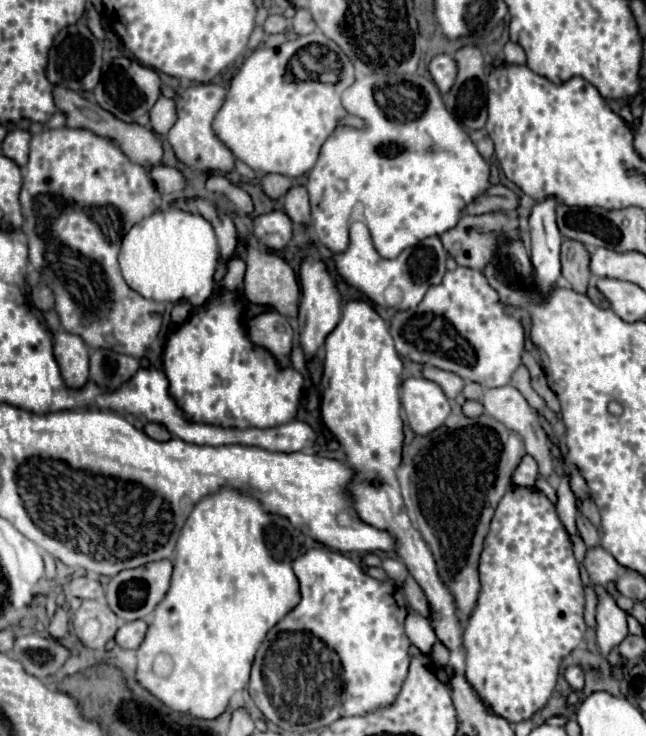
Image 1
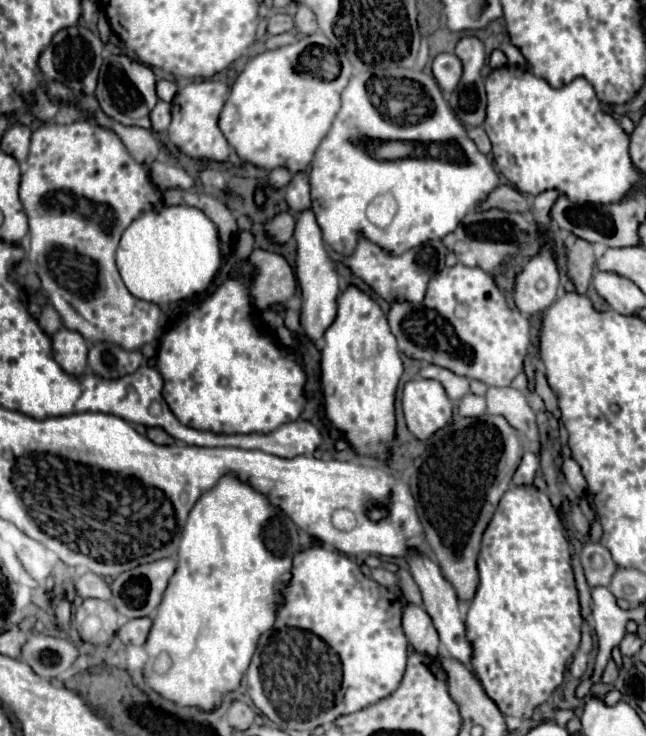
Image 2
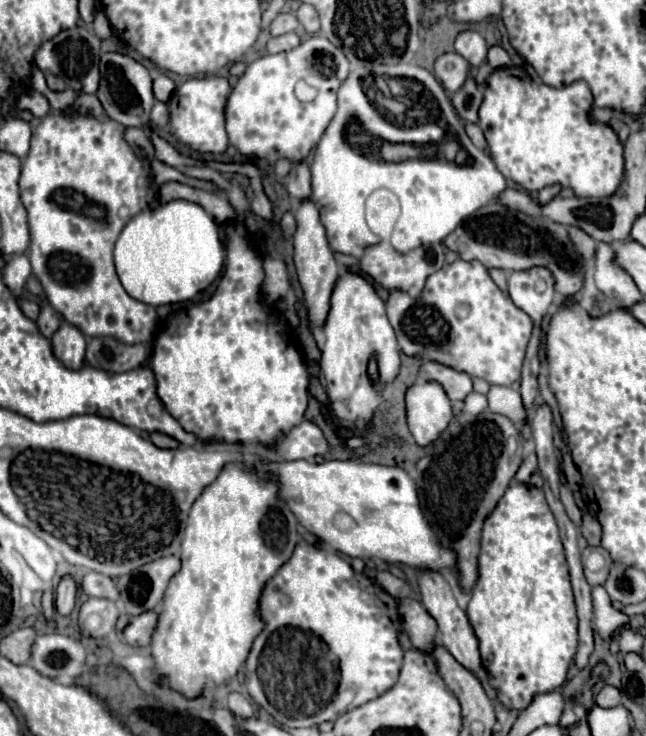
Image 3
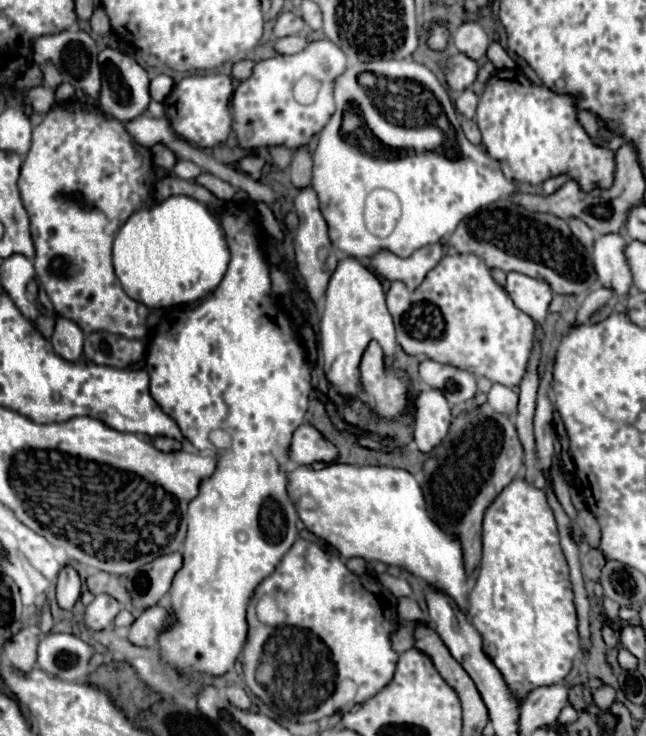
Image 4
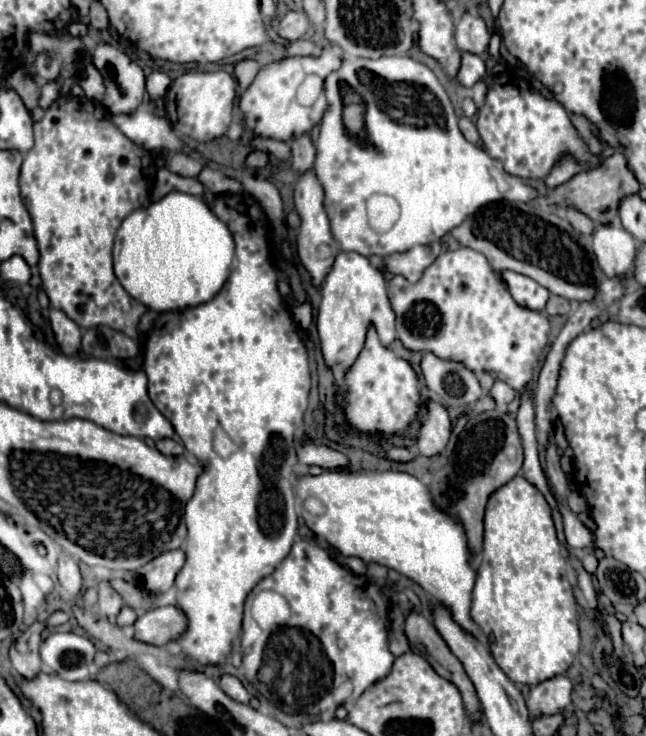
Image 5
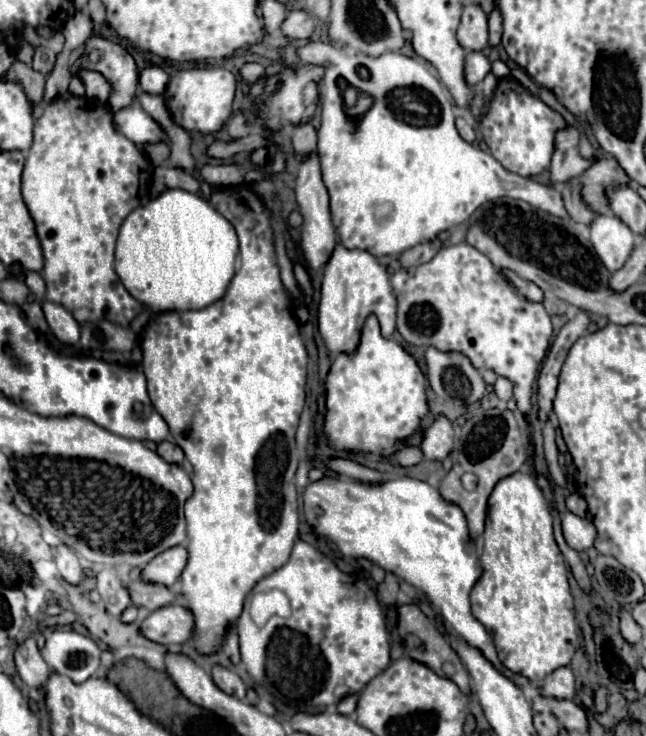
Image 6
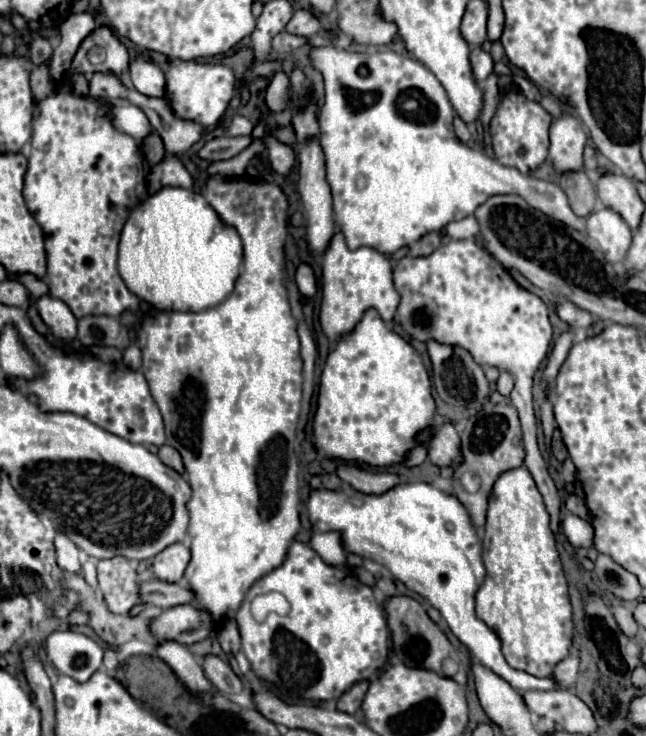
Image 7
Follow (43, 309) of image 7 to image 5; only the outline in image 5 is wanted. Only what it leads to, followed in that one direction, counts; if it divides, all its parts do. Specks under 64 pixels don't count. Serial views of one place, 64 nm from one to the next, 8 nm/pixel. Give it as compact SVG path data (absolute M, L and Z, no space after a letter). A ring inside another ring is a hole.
M58 308L48 310L48 322L54 330L56 342L62 348L62 352L64 354L76 354L76 350L80 348L80 338L82 338L82 332L80 332L78 324L74 320L70 320Z

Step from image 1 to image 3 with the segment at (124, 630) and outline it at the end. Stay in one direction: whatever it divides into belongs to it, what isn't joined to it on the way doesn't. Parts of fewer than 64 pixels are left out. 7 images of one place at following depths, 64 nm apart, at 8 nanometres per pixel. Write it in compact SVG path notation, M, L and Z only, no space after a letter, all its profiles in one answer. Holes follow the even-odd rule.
M142 612L140 616L132 618L130 624L124 628L124 638L130 646L150 646L152 632L158 624L158 612Z

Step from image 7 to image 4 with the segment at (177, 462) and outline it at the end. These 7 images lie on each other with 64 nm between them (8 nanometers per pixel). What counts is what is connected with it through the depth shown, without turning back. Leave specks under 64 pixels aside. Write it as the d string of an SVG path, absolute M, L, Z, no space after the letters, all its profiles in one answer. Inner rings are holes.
M164 436L154 438L154 446L156 446L158 450L162 450L162 452L178 452L178 450L182 450L182 444L180 444L178 440L174 440L174 438L164 438Z

